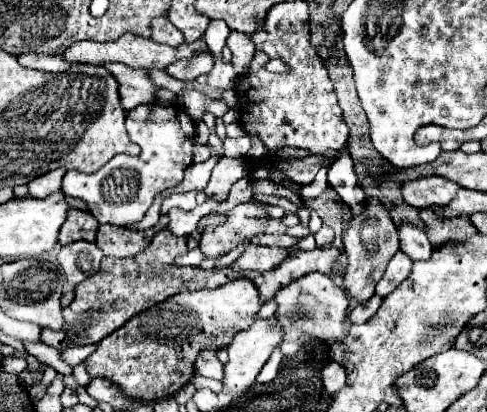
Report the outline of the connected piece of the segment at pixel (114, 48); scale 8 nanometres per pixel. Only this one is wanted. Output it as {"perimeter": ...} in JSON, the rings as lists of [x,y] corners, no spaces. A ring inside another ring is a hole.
{"perimeter":[[[125,34],[119,40],[115,40],[115,42],[100,43],[89,40],[76,42],[71,48],[65,50],[63,56],[69,62],[83,62],[83,64],[93,64],[93,66],[101,66],[105,62],[121,62],[121,64],[127,64],[131,68],[161,68],[161,70],[165,70],[169,64],[173,64],[177,60],[187,60],[187,58],[191,58],[197,52],[211,52],[203,38],[199,38],[199,40],[191,42],[191,44],[185,42],[179,48],[171,48],[167,44],[157,44],[157,42],[149,40],[149,38]]]}

